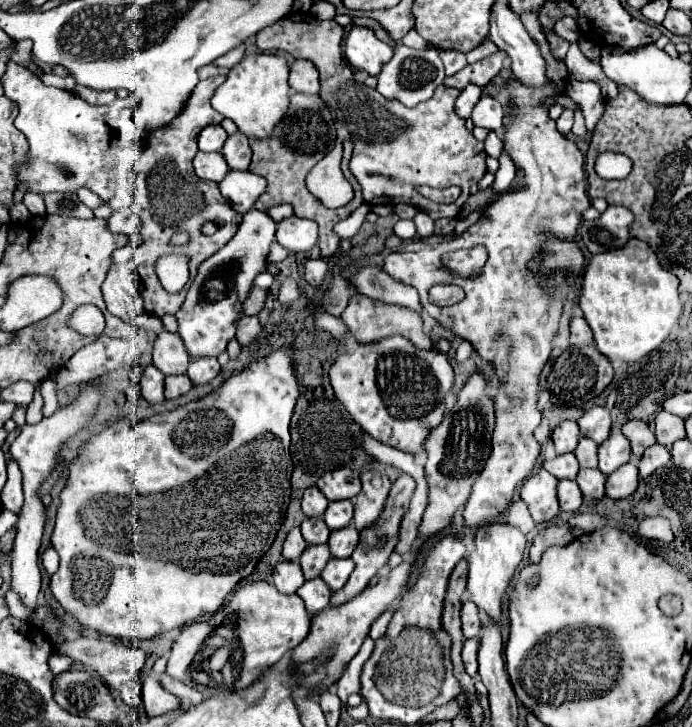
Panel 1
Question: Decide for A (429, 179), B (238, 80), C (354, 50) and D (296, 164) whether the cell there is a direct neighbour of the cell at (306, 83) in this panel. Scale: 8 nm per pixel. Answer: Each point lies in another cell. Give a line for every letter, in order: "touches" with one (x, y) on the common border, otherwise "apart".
A: touches (315, 68)
B: touches (288, 79)
C: apart
D: touches (305, 92)

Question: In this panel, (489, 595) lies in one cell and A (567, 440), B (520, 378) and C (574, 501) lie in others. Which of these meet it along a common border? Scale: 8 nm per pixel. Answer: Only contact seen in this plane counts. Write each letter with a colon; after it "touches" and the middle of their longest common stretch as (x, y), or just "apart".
A: apart
B: touches (487, 523)
C: apart

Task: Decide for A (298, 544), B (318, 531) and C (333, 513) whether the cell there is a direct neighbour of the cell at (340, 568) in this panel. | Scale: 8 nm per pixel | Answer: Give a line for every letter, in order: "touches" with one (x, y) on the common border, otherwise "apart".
A: apart
B: apart
C: apart

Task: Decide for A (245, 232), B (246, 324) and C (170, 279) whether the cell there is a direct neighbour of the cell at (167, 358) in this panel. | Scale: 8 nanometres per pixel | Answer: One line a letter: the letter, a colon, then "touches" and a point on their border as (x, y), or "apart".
A: touches (184, 344)
B: apart
C: apart

